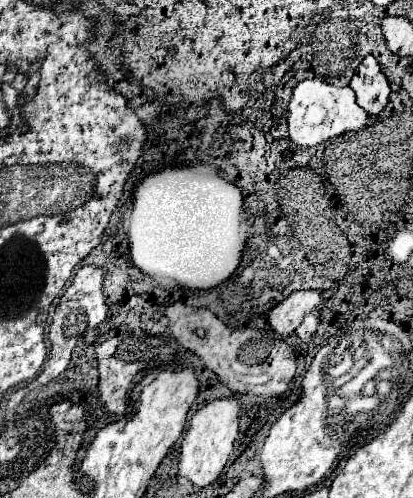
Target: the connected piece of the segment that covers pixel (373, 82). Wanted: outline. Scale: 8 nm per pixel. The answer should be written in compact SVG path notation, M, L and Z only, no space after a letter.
M367 55L359 63L349 87L355 91L357 103L369 115L377 115L385 107L387 97L391 93L387 77L383 75L383 71L381 71L381 67L373 55Z

